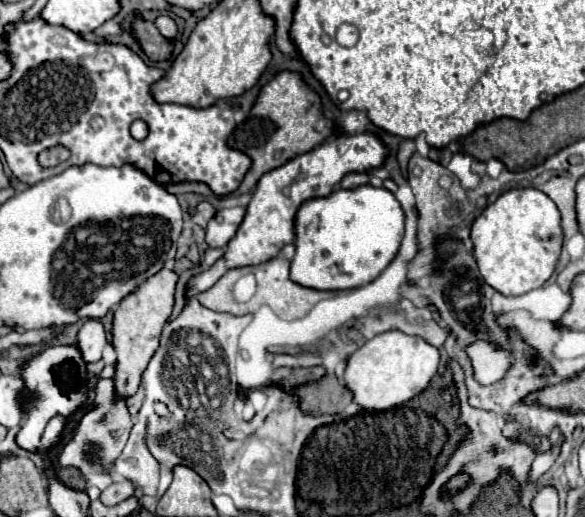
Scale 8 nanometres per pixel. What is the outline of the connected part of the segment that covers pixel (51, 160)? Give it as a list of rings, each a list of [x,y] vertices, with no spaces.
[[[51,147],[51,149],[43,151],[39,155],[39,159],[41,159],[41,165],[43,167],[55,167],[61,161],[67,161],[69,159],[69,149],[67,147]]]

